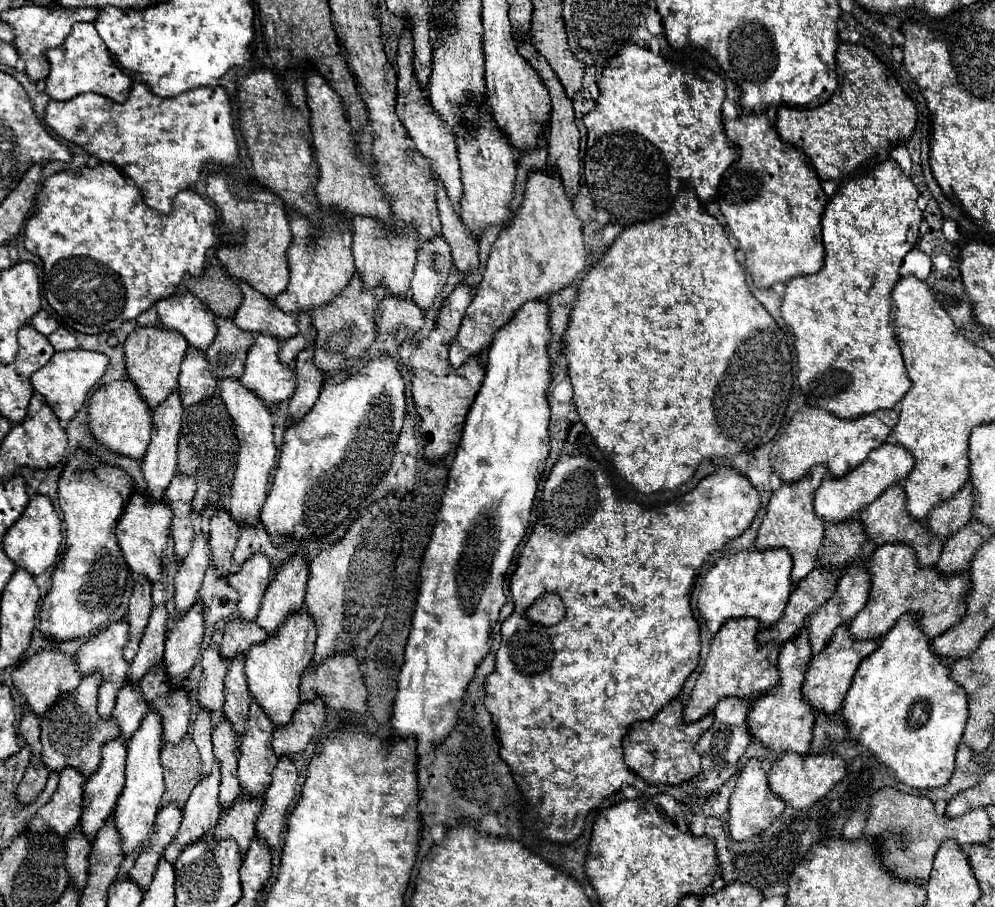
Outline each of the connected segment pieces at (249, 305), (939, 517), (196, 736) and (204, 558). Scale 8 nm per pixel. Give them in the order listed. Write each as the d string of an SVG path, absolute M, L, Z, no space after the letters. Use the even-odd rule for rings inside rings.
M239 282L243 292L243 302L235 314L235 324L247 332L259 334L267 332L279 340L287 340L297 334L297 318L283 314L273 308L273 300L257 292L249 282Z
M967 482L961 492L957 492L953 498L937 504L929 518L927 524L935 536L941 536L943 540L957 530L961 530L969 520L971 520L971 506L973 506L973 486Z
M201 708L197 712L191 736L199 748L199 754L201 754L203 774L209 774L211 766L215 762L215 756L213 756L213 744L211 744L211 712L205 712L205 708Z
M195 534L193 548L187 558L179 562L175 574L175 610L183 614L195 604L195 596L201 588L201 580L209 566L209 536Z

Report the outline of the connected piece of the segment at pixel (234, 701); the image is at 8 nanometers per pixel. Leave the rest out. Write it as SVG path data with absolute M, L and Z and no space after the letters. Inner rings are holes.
M239 652L237 656L233 656L233 662L225 676L225 706L223 706L223 714L233 724L237 734L245 732L249 704L251 696L249 684L245 680L245 652Z

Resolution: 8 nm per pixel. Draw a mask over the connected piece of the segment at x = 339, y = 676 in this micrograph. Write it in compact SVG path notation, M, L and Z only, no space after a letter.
M353 650L339 652L335 656L329 656L321 664L311 664L301 676L301 700L307 702L309 694L319 696L327 704L327 708L333 712L347 708L347 710L357 712L357 714L365 714L367 712L367 706L365 706L367 692L365 692L363 674L359 670L359 658L355 656L355 652Z

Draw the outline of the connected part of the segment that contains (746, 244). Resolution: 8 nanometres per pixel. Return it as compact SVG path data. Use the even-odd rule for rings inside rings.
M743 114L735 120L725 120L725 132L737 142L739 158L725 170L725 176L721 178L717 202L731 233L726 227L723 228L731 246L735 248L737 262L745 270L747 282L752 282L757 288L769 288L775 282L789 282L801 274L815 274L823 266L825 258L821 240L821 214L827 204L827 196L821 188L817 172L809 168L805 152L783 142L777 134L777 128L765 114Z

